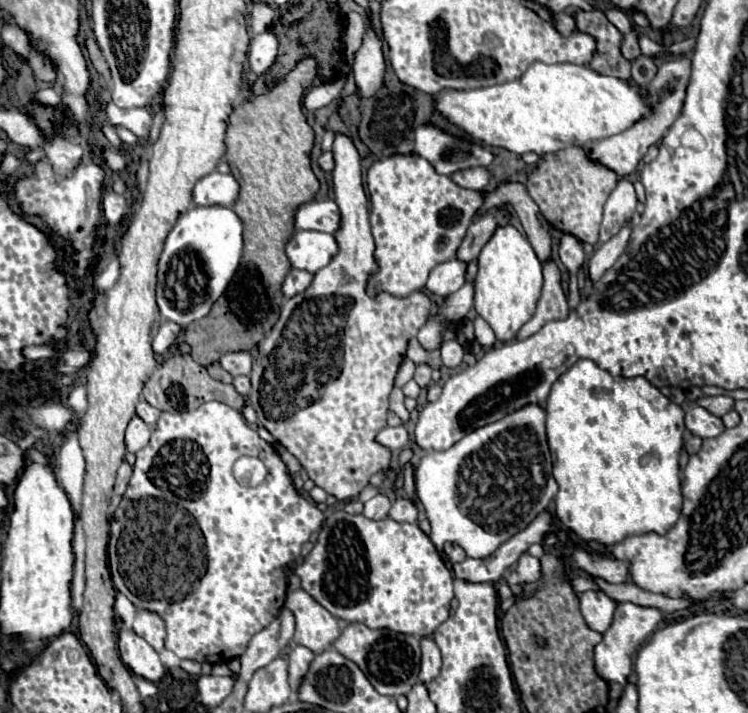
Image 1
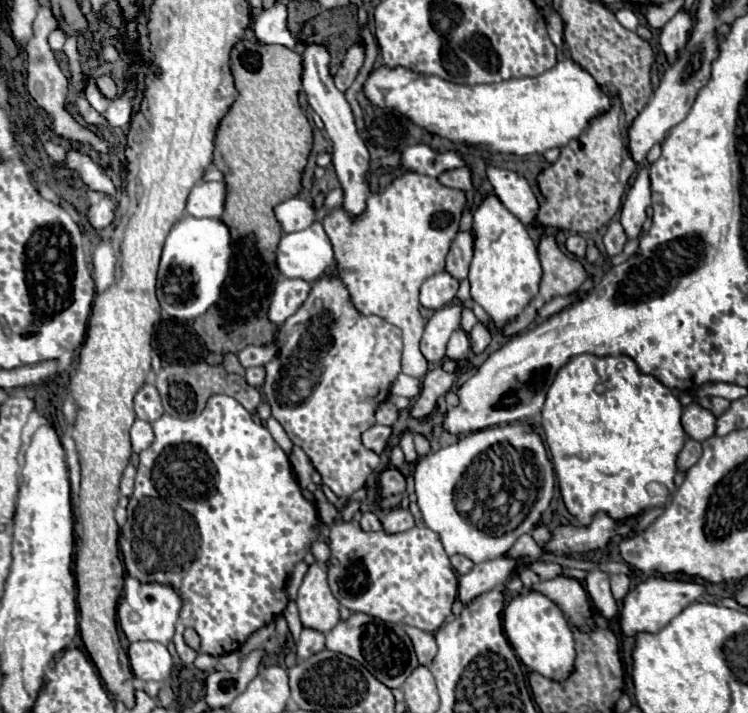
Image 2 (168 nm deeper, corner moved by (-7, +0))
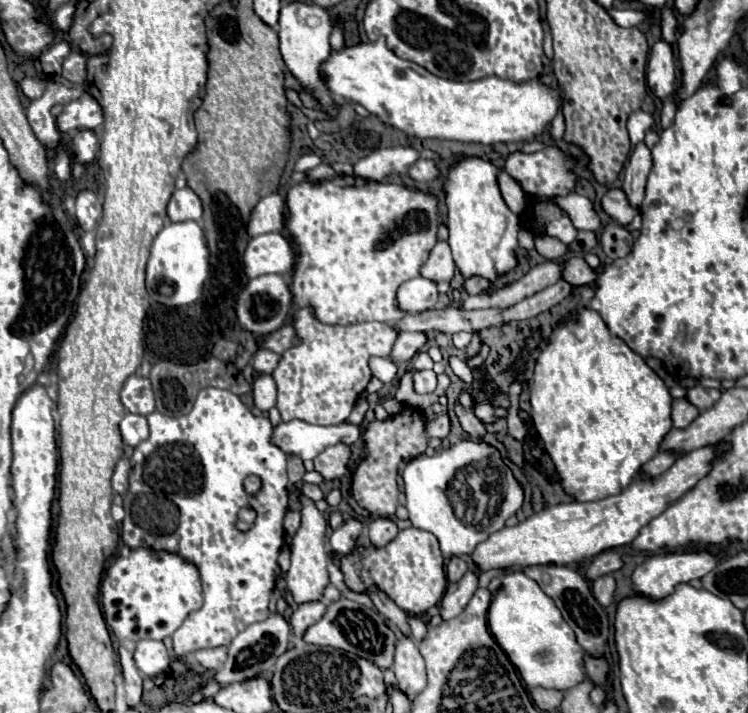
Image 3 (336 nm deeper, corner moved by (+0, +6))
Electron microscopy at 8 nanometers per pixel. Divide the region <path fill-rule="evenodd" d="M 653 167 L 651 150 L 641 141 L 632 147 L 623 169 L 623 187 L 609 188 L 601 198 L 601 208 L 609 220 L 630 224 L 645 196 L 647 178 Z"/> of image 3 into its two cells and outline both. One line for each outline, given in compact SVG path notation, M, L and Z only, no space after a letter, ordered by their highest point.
M641 141L632 147L622 174L624 178L622 189L626 192L629 203L635 208L639 209L644 199L651 167L653 167L651 150L645 145L645 142Z
M609 188L601 198L601 208L609 220L622 225L630 224L638 214L638 208L629 203L626 192L622 188Z

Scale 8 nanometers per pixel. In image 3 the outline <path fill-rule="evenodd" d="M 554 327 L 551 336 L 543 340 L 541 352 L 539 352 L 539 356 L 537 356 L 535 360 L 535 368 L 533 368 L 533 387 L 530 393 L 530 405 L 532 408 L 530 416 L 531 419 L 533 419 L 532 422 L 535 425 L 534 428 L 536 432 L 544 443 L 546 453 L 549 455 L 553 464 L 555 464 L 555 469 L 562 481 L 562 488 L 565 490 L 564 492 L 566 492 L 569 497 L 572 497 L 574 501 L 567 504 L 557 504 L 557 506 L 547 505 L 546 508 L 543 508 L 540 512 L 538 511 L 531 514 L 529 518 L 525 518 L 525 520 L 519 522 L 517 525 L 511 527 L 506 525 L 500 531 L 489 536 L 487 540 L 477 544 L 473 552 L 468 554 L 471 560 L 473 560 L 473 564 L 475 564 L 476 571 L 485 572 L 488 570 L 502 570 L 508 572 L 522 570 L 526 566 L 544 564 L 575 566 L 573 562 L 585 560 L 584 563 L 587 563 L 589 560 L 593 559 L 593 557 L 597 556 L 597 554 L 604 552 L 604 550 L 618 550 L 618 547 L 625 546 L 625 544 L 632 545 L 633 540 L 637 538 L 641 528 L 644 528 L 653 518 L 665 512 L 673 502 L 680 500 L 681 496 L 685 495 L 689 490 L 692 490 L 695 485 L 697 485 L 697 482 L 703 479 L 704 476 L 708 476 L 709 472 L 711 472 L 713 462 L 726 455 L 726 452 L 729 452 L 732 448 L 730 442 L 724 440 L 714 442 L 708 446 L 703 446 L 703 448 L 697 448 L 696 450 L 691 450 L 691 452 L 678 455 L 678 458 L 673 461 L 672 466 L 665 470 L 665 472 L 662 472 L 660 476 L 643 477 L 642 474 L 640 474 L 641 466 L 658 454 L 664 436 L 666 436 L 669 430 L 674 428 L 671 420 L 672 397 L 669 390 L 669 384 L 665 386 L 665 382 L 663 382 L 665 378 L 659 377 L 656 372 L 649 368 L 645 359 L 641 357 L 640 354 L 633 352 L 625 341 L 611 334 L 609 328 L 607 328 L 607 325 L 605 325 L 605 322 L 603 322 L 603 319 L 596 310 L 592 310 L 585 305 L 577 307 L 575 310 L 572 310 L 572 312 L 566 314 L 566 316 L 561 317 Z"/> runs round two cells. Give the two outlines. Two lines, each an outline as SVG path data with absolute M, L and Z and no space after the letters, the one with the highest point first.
M585 305L577 307L572 312L566 314L566 316L561 317L554 327L551 336L543 340L541 352L539 352L539 356L535 360L533 387L530 393L530 405L532 408L530 416L533 419L532 422L535 425L536 432L544 443L546 453L553 464L555 464L555 469L562 481L562 488L565 490L564 492L569 497L572 497L574 501L585 503L603 500L603 498L608 498L610 495L622 492L633 480L643 478L642 474L640 474L641 466L658 454L664 436L666 436L669 430L674 428L671 420L672 397L669 384L665 386L665 382L663 382L665 378L659 377L656 372L649 368L645 359L640 354L633 352L625 341L611 334L609 328L607 328L607 325L605 325L605 322L603 322L603 319L596 310L592 310Z
M722 440L678 455L672 466L660 476L633 480L622 492L603 500L547 505L515 526L504 526L487 540L477 544L468 555L473 560L476 571L508 572L544 564L575 566L573 562L585 560L584 563L587 563L604 550L618 550L618 547L625 544L632 545L641 528L665 512L673 502L680 500L704 476L708 476L713 462L726 455L731 448L730 442Z

